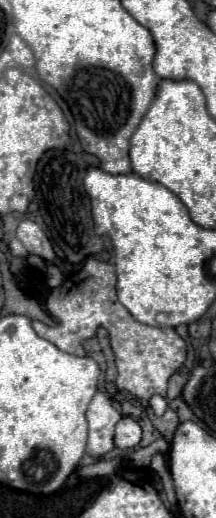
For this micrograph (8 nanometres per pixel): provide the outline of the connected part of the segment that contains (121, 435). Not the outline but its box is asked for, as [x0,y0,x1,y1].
[116,417,142,451]

